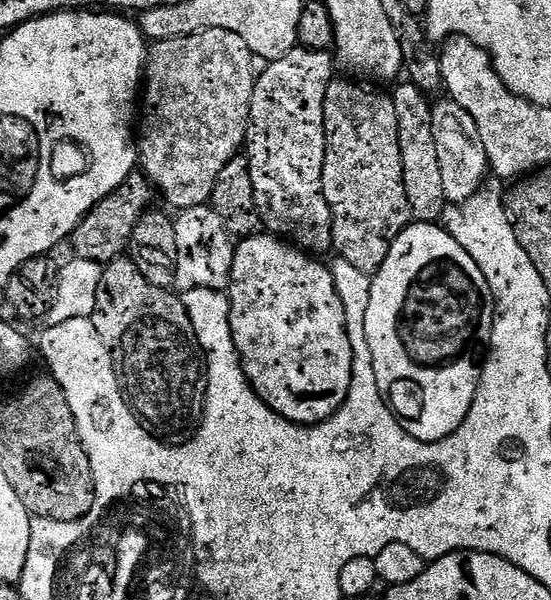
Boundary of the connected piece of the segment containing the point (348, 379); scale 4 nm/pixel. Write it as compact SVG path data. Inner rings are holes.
M273 234L248 236L237 241L234 250L234 265L231 270L230 287L228 289L232 338L236 342L236 350L242 360L244 374L248 378L248 382L256 390L258 397L273 412L288 418L293 424L322 424L326 420L331 420L340 410L340 406L344 406L354 377L354 347L348 338L344 302L340 302L340 294L336 290L336 282L332 282L329 267L325 263L322 265L318 260L321 259L303 252L301 248L295 248L293 244Z

